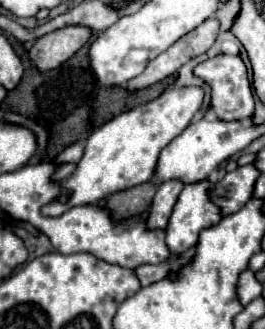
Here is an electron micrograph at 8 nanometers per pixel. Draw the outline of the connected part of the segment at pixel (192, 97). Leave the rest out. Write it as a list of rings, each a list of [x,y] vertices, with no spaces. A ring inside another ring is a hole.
[[[169,87],[157,99],[125,111],[95,129],[87,137],[85,153],[75,171],[61,183],[61,187],[69,191],[67,201],[51,201],[41,209],[41,213],[47,217],[59,217],[71,207],[95,205],[117,191],[151,181],[161,149],[167,147],[189,125],[201,103],[201,87]]]

